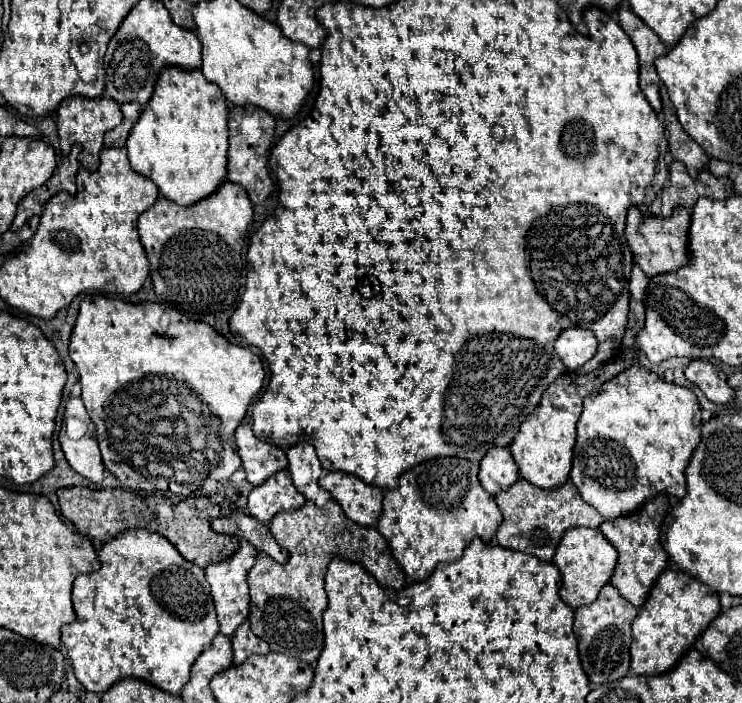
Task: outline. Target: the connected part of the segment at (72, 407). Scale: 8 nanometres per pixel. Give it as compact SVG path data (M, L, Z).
M74 396L68 398L68 402L66 402L66 414L76 416L82 422L86 422L88 426L92 426L92 420L90 420L90 416L88 416L88 412L86 412L86 408L84 408L84 404L82 404L80 398L74 398Z

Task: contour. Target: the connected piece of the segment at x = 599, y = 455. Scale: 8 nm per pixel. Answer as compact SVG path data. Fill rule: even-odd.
M634 364L616 378L604 382L600 392L592 392L584 398L570 480L580 490L580 496L590 506L594 506L604 516L604 520L630 514L656 494L682 498L686 492L684 470L690 462L692 450L700 442L700 426L700 404L690 388L670 384L658 374Z

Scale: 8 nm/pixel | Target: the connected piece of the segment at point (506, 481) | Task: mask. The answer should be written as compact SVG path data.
M492 446L480 460L480 484L486 492L496 496L518 480L518 466L506 446Z

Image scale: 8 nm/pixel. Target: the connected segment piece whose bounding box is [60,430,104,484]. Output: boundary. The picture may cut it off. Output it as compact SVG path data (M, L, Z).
M60 430L60 444L64 450L64 456L68 464L90 482L98 484L104 474L102 456L98 450L98 442L94 436L84 436L80 440L72 440L66 436L64 430Z

